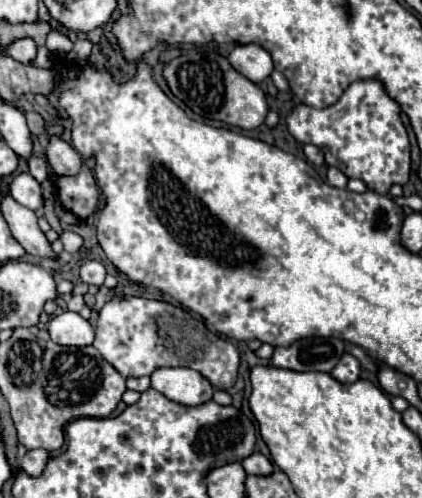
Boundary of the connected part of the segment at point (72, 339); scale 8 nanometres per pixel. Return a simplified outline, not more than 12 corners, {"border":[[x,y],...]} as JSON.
{"border":[[77,312],[51,316],[55,344],[89,346],[93,326]]}

